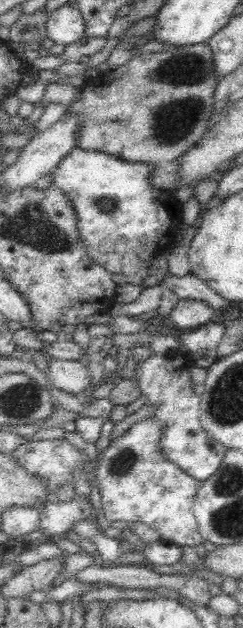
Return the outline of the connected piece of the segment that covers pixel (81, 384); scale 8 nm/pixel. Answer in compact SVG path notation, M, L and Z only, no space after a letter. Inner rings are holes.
M51 358L43 373L49 379L49 384L76 396L89 391L91 385L91 377L89 377L87 367L76 360Z

